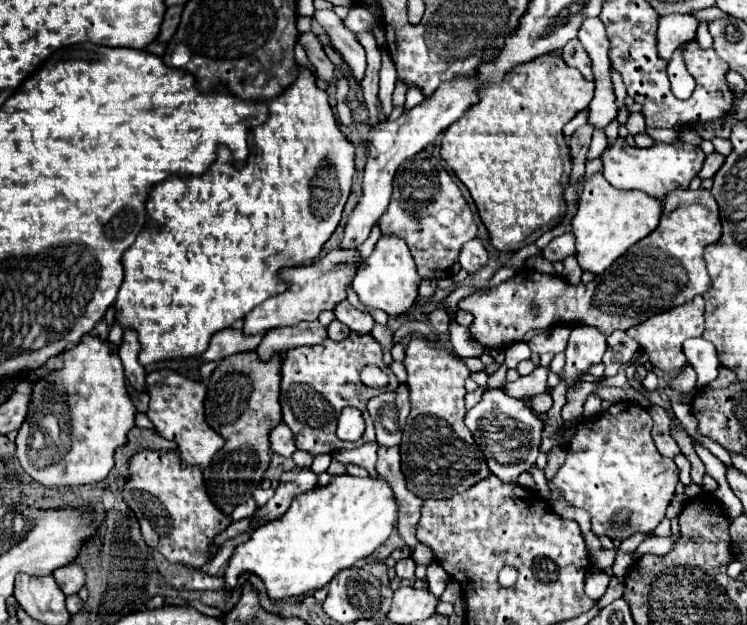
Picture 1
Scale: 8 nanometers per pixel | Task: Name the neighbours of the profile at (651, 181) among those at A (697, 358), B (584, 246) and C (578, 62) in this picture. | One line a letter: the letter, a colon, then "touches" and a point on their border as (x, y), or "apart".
A: apart
B: touches (628, 190)
C: apart

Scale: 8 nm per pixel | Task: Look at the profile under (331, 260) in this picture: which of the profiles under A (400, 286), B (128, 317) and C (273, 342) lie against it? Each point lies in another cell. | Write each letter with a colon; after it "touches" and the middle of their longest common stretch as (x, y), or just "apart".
A: touches (355, 273)
B: touches (283, 291)
C: touches (291, 325)

